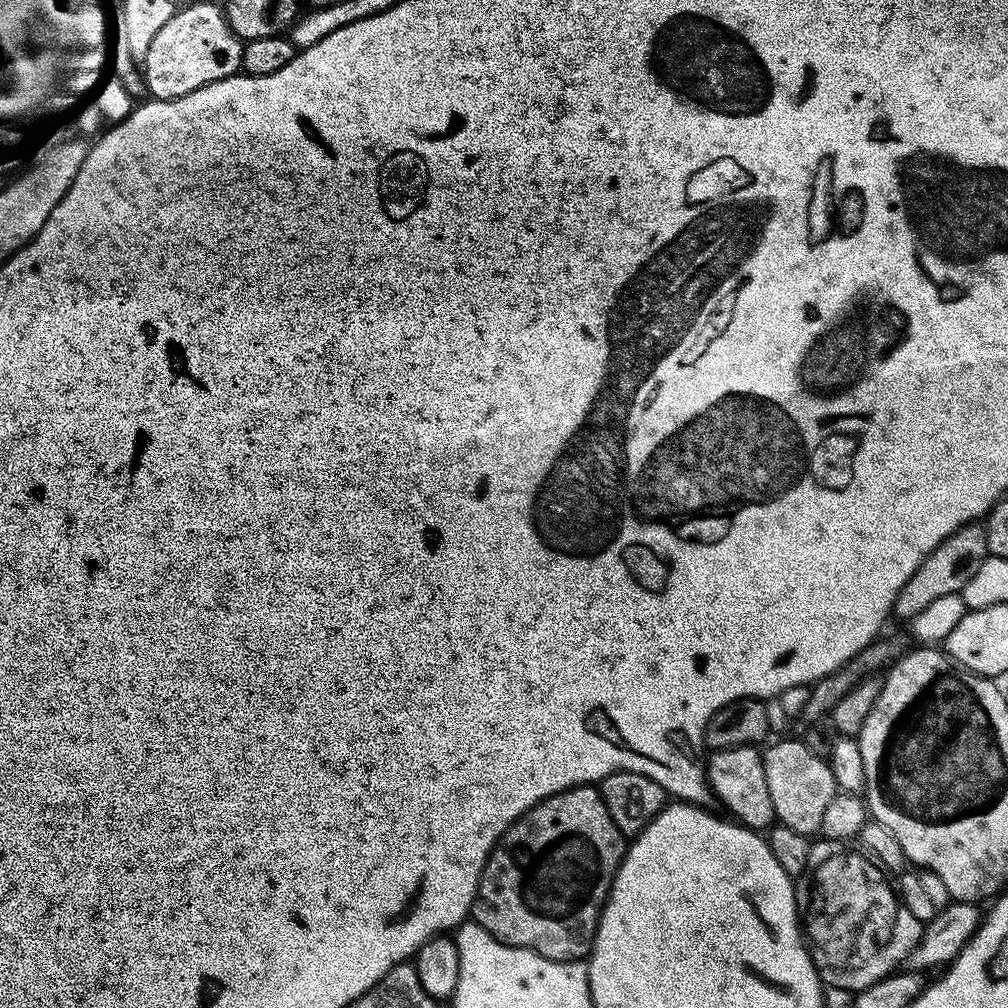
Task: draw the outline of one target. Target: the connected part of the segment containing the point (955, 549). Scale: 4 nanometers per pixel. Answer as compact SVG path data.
M979 523L965 524L952 536L948 536L937 548L928 553L928 557L914 570L914 574L902 586L902 590L892 603L892 612L900 615L904 622L911 622L921 614L926 606L945 598L946 595L963 593L969 576L974 574L976 567L989 555L986 532Z

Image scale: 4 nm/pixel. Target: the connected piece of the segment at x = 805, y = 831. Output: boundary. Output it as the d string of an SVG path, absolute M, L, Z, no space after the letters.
M803 739L780 740L771 744L763 749L762 755L777 821L790 826L790 830L798 830L798 834L811 837L819 833L826 806L830 806L832 799L838 795L832 765L825 757L824 760L820 757L819 751L809 748Z

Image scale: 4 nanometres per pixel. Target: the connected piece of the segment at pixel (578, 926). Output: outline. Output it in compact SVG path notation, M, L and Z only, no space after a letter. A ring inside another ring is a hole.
M581 786L579 788L568 788L565 792L547 796L541 804L536 804L530 811L525 812L501 836L500 841L488 853L488 865L484 867L484 873L480 876L480 885L476 891L476 902L472 905L471 915L474 917L475 923L484 927L498 942L509 944L515 948L525 948L531 952L537 952L547 960L561 962L583 961L591 953L592 945L596 939L596 930L600 927L600 913L607 901L609 892L612 891L612 881L616 879L616 871L620 869L620 863L624 860L625 851L626 838L620 833L618 826L614 826L614 818L610 818L610 810L606 810L606 802L602 802L599 787Z

